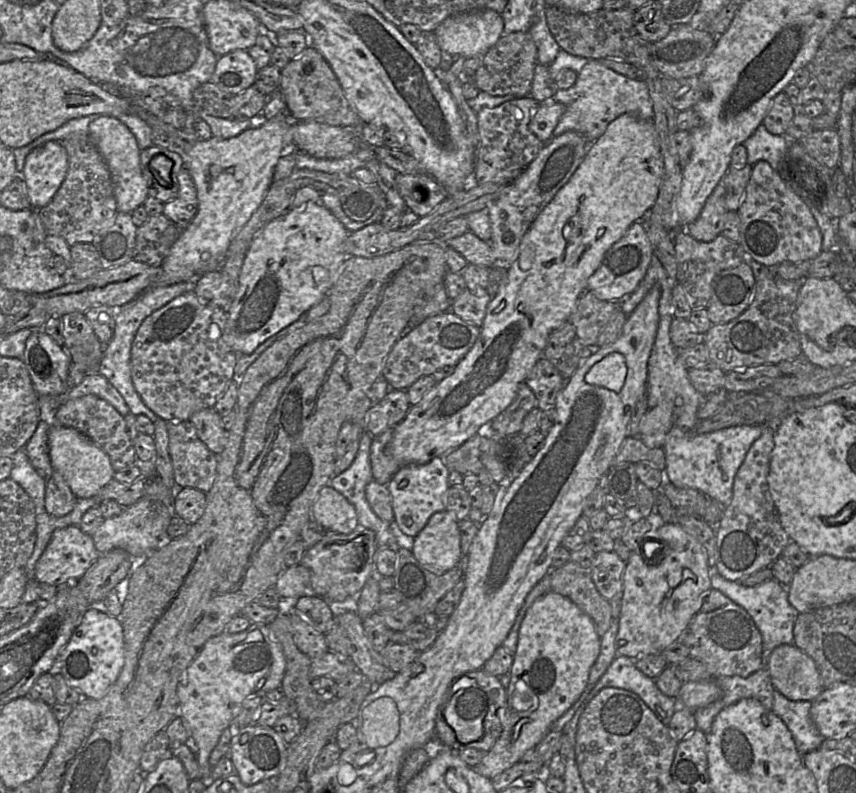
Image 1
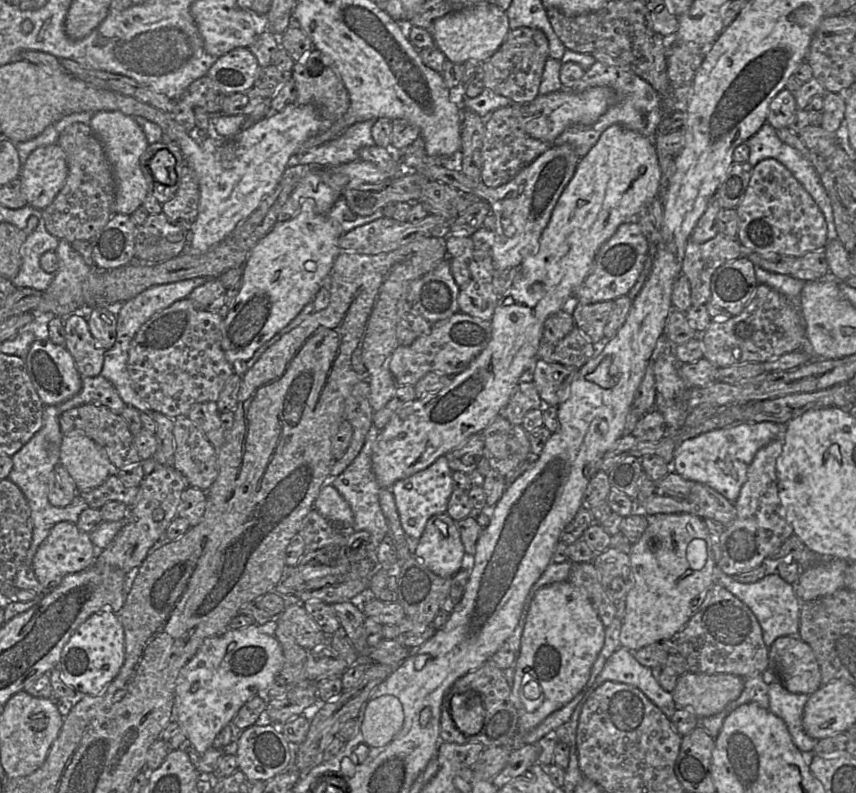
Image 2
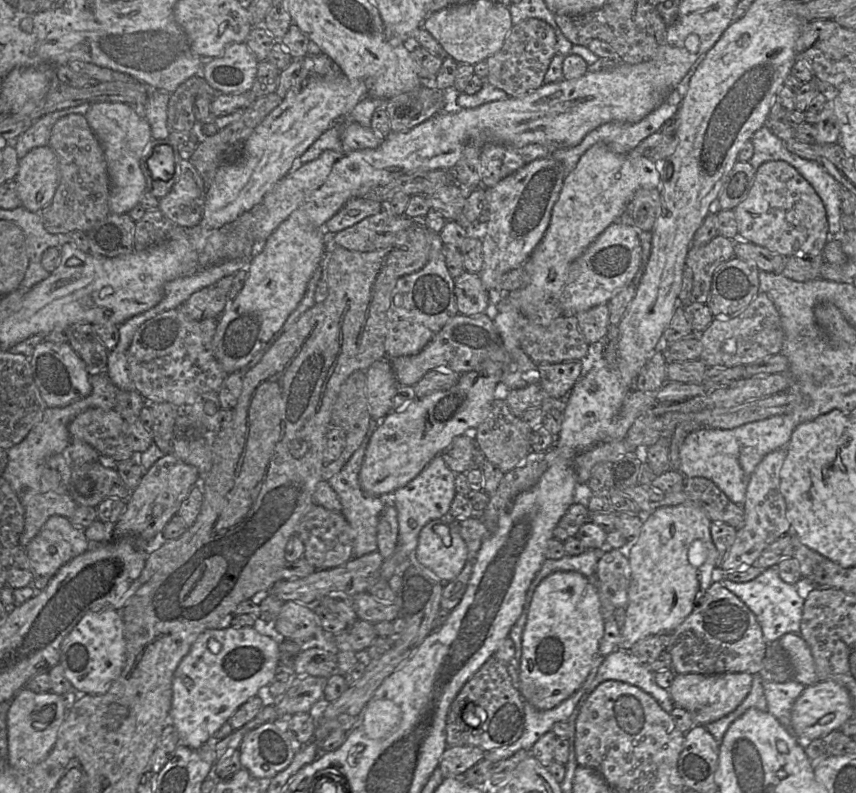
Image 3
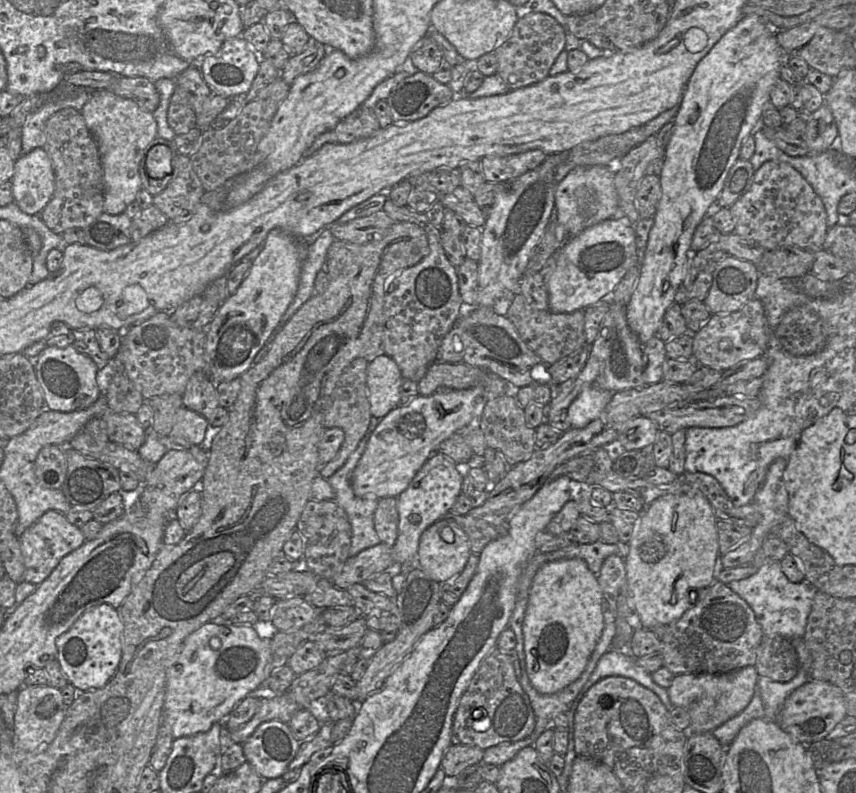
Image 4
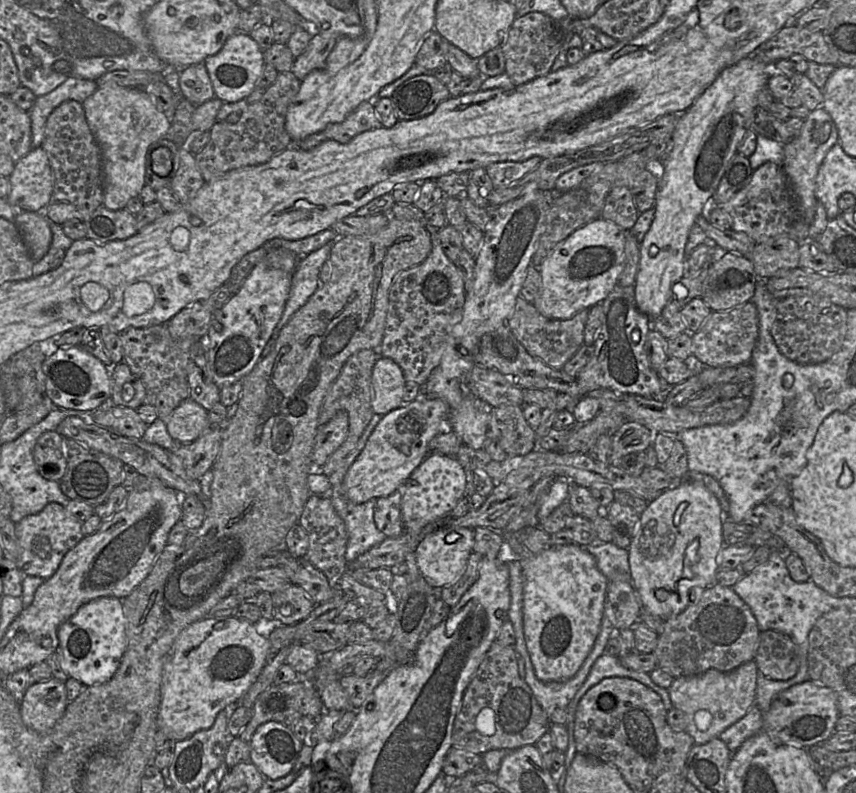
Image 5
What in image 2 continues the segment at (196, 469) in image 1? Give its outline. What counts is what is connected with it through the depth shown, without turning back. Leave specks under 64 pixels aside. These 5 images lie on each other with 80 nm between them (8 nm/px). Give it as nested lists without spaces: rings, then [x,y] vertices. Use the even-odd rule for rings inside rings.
[[[187,415],[174,419],[175,450],[173,467],[187,480],[188,485],[206,492],[218,475],[217,449]]]

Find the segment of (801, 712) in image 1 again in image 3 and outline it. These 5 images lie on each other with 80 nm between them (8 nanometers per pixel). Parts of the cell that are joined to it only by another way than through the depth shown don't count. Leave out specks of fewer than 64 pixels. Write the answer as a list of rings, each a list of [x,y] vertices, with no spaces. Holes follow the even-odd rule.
[[[794,679],[784,683],[763,682],[767,701],[767,711],[772,714],[787,730],[796,737],[791,721],[791,711],[794,702],[803,692],[805,686]]]

